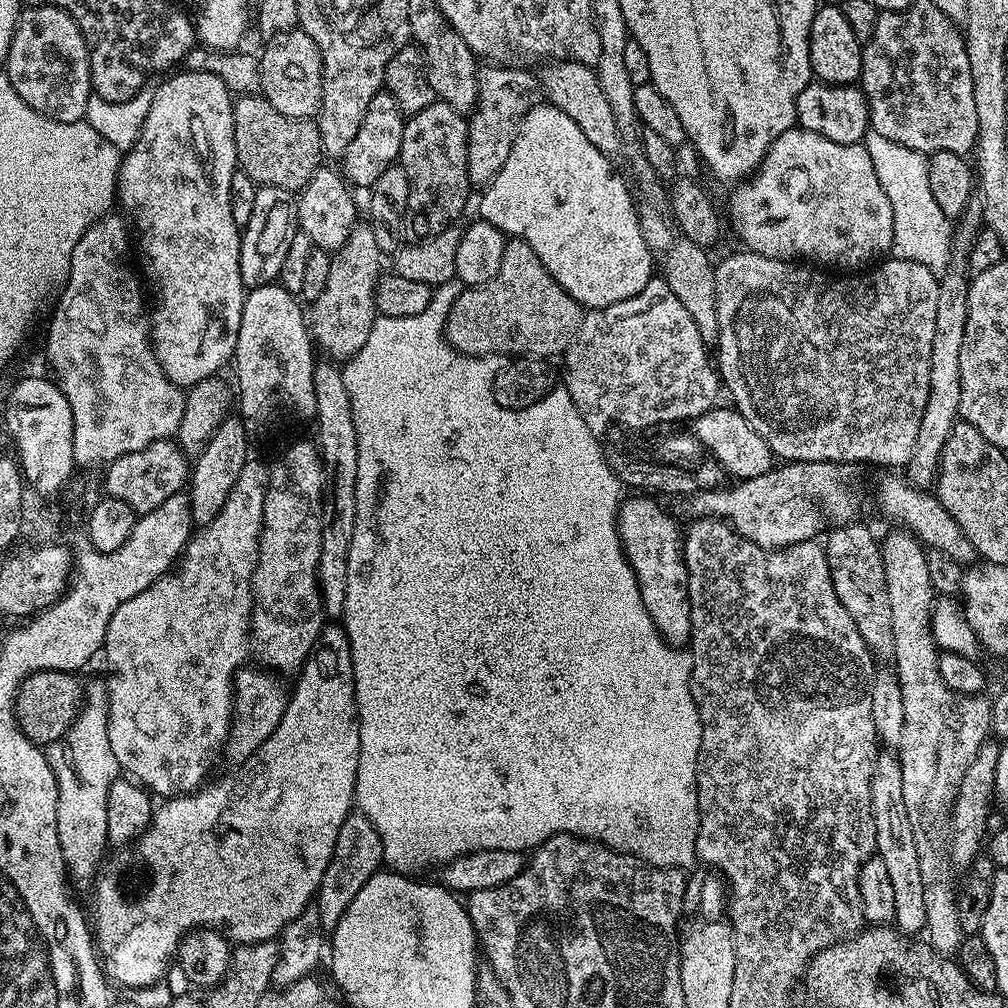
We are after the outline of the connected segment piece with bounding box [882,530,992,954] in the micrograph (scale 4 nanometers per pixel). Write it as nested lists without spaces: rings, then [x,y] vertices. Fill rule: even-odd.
[[[898,530],[882,540],[885,562],[887,589],[890,592],[893,626],[897,630],[903,628],[921,628],[924,632],[912,632],[909,636],[898,634],[894,638],[894,673],[901,686],[904,700],[904,728],[898,747],[898,757],[902,770],[903,801],[906,802],[907,817],[910,818],[911,829],[914,832],[915,845],[918,848],[919,869],[922,870],[922,882],[925,883],[925,906],[927,943],[935,952],[941,954],[956,954],[960,951],[960,943],[964,941],[964,931],[958,922],[957,889],[952,889],[948,881],[949,854],[948,838],[952,834],[952,811],[958,798],[958,790],[962,786],[962,778],[966,778],[966,770],[974,762],[985,741],[991,733],[992,703],[985,695],[963,696],[953,692],[942,679],[938,668],[940,650],[936,647],[936,639],[932,637],[932,610],[938,599],[938,593],[930,580],[928,552],[924,544],[911,532]],[[902,604],[920,604],[920,616],[907,616],[902,610]]]

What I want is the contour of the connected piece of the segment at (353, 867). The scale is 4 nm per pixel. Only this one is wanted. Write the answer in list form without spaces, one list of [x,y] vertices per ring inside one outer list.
[[[359,810],[349,812],[346,822],[342,822],[342,830],[338,830],[334,854],[326,866],[320,890],[314,897],[314,906],[320,912],[325,929],[331,930],[336,927],[340,916],[346,914],[350,902],[354,902],[354,894],[358,894],[358,890],[362,890],[362,886],[370,882],[373,874],[381,871],[384,863],[382,838],[374,822],[370,822],[370,818],[366,818]]]

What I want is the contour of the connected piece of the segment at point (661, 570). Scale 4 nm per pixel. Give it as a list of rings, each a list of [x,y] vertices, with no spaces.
[[[632,494],[620,505],[616,516],[616,530],[620,534],[620,544],[628,559],[628,565],[634,570],[636,581],[642,594],[642,602],[648,611],[649,621],[656,627],[669,644],[684,646],[689,643],[692,635],[690,622],[690,602],[688,601],[688,571],[684,561],[684,537],[682,528],[676,525],[676,520],[668,516],[668,512],[659,504],[659,499],[648,494]]]

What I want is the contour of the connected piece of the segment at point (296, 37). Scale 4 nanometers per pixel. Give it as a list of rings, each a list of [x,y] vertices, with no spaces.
[[[297,26],[284,36],[277,36],[260,56],[258,63],[259,91],[268,99],[274,110],[286,114],[286,118],[313,119],[320,111],[322,102],[322,54],[310,38]]]

